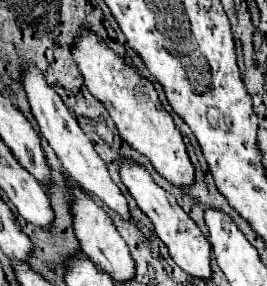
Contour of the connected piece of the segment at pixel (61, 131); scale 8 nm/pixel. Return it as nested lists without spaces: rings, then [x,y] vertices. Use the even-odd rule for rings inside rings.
[[[32,65],[22,75],[22,87],[24,87],[26,95],[28,95],[28,101],[30,101],[30,107],[32,107],[32,115],[38,121],[42,137],[46,137],[48,145],[58,155],[58,159],[60,159],[64,171],[68,173],[68,177],[72,181],[76,181],[86,193],[92,193],[98,199],[102,199],[112,211],[116,211],[120,215],[120,219],[128,221],[130,219],[130,209],[128,209],[126,197],[122,195],[118,185],[110,179],[104,161],[94,151],[90,139],[82,133],[76,117],[68,111],[68,107],[64,107],[64,101],[60,99],[60,95],[56,95],[56,91],[52,91],[52,87],[48,87],[48,83],[44,83],[44,75],[40,75],[38,69],[32,67]]]

